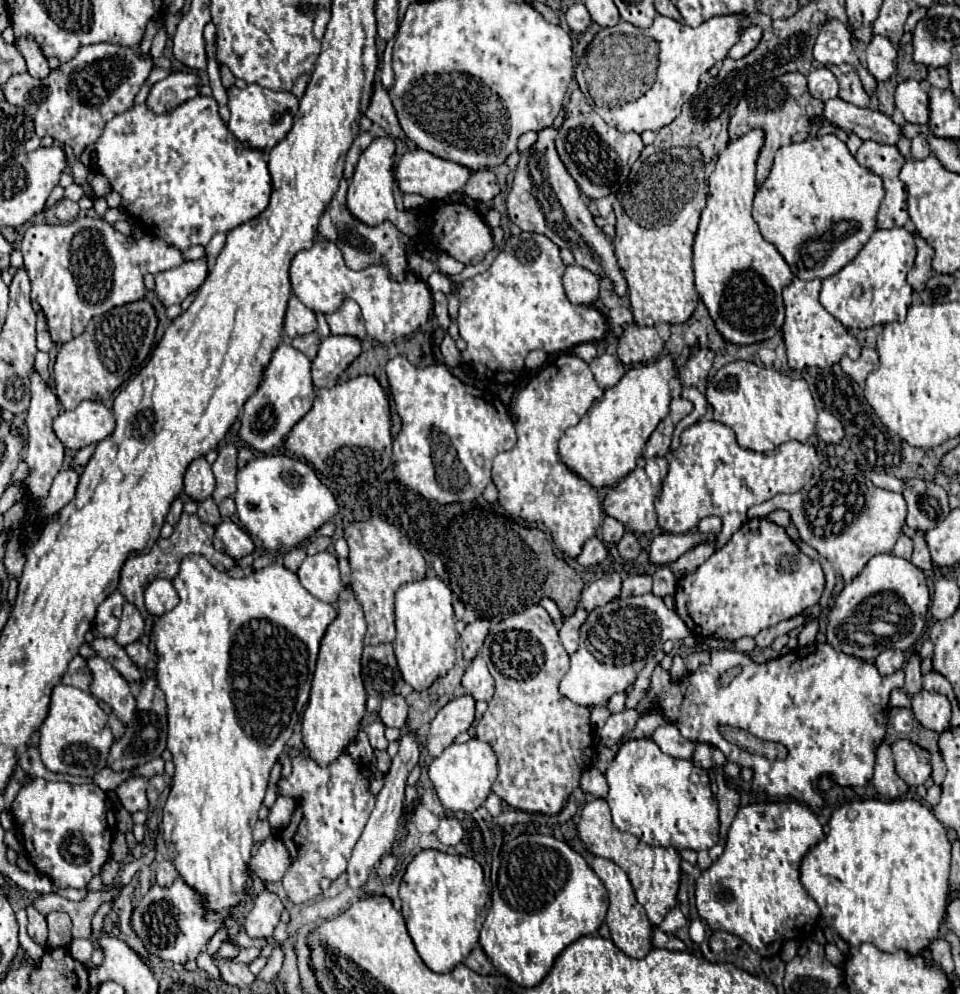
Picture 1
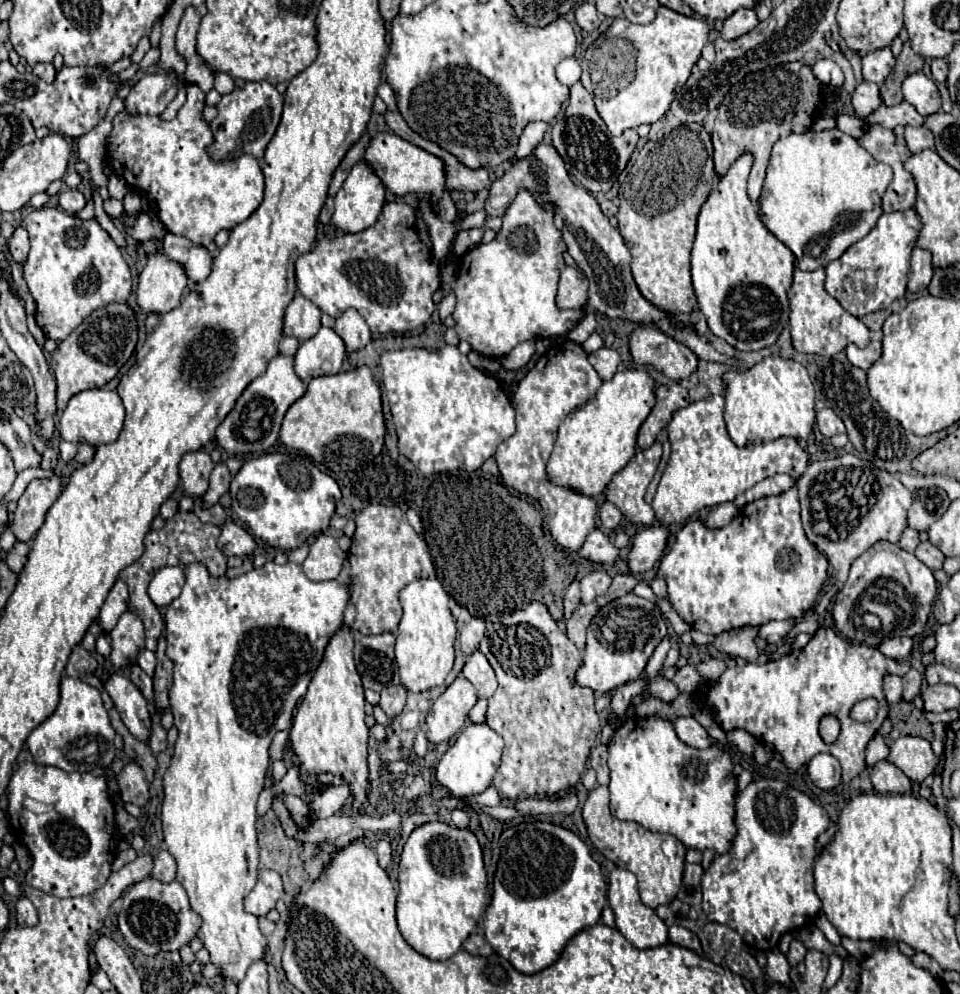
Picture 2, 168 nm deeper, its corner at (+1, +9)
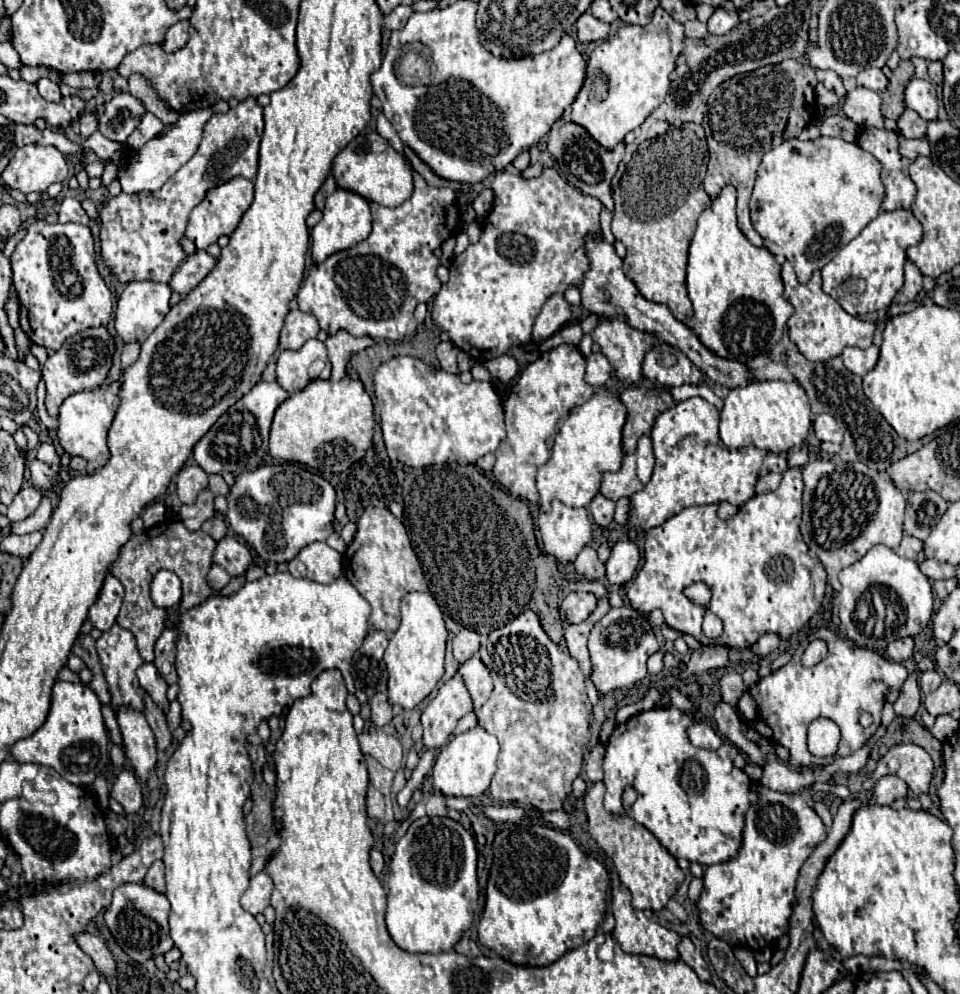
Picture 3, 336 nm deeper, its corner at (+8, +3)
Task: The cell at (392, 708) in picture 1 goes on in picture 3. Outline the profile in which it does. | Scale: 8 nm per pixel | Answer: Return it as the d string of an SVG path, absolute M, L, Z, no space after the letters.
M374 694L370 698L370 706L372 706L372 718L370 720L372 720L374 726L382 728L392 720L394 714L392 714L392 706L388 704L386 694Z

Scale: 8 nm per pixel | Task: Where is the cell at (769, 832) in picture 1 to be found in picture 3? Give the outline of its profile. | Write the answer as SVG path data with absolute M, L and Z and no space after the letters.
M760 782L756 786L760 800L746 812L738 856L704 870L704 890L696 904L704 930L732 946L746 946L748 950L768 948L788 932L798 870L826 838L822 820L800 794L774 792Z

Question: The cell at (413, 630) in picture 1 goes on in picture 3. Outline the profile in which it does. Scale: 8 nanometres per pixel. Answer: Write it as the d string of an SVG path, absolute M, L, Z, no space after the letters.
M410 592L402 598L402 624L390 638L384 652L384 662L388 670L388 702L402 708L418 706L444 676L444 648L448 630L444 628L444 618L440 606L430 594Z

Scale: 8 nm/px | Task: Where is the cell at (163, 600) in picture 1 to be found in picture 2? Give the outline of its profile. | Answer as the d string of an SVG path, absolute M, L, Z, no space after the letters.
M179 566L161 568L149 584L149 598L153 600L155 606L165 608L181 594L183 584L185 584L185 576Z

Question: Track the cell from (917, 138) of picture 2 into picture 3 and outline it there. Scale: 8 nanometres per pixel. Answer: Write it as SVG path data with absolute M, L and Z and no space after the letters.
M900 136L900 154L906 156L908 160L916 160L918 156L930 156L930 148L928 148L928 140L920 138L920 140L908 140Z

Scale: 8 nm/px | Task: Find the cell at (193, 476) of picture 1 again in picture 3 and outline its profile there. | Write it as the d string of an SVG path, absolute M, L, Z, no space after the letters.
M186 464L176 478L178 498L182 504L196 502L196 496L208 488L208 474L196 464Z

